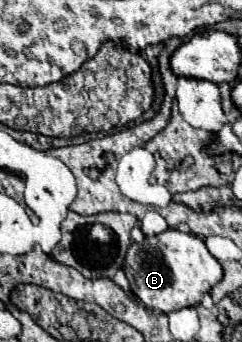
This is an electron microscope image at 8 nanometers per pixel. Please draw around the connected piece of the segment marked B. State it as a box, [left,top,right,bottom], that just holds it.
[125,228,223,312]

